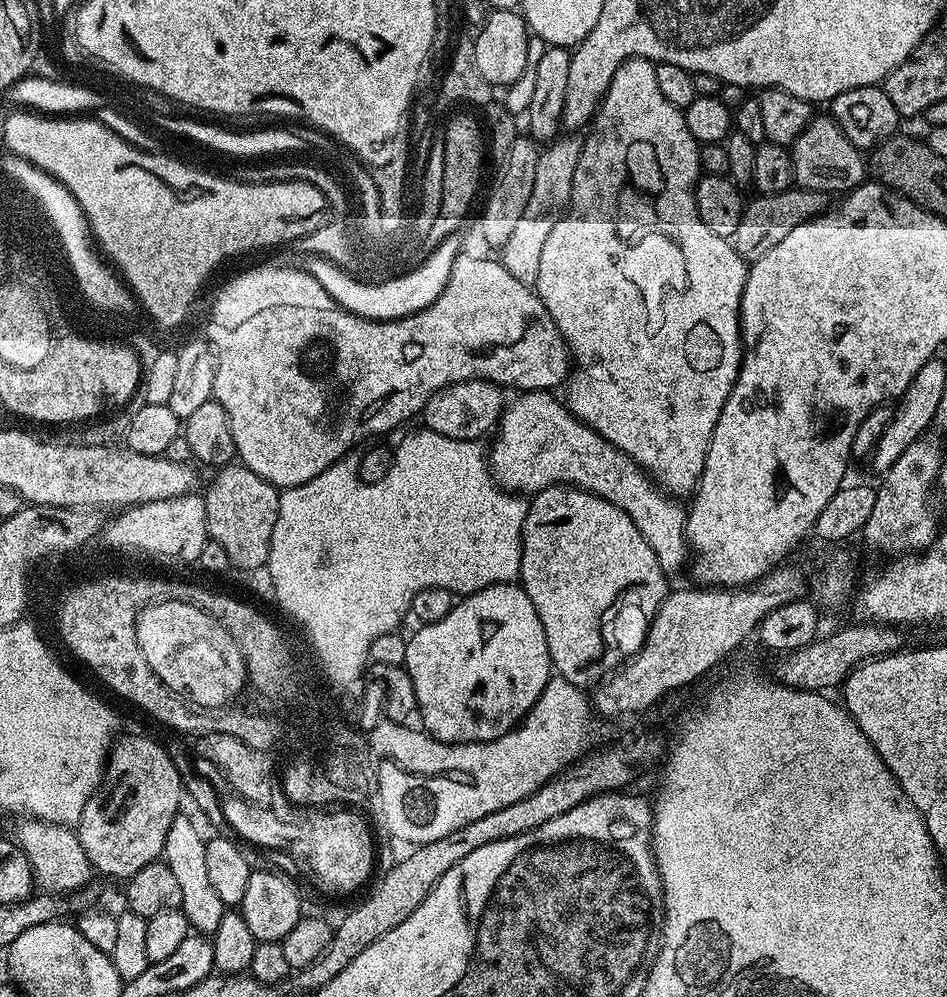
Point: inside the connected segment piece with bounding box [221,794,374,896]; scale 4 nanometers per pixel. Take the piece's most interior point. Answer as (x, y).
(335, 848)

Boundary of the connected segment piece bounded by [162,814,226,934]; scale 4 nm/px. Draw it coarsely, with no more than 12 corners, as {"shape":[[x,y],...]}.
{"shape":[[176,815],[162,859],[182,885],[180,908],[200,934],[226,905],[206,870],[205,837]]}

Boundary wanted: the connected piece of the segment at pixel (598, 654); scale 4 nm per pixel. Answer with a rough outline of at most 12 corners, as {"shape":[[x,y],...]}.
{"shape":[[571,484],[531,497],[518,583],[555,675],[605,679],[608,624],[669,594],[650,542]]}

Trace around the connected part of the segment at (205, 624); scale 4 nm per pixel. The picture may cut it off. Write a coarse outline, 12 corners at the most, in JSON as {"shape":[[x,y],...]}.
{"shape":[[181,600],[136,619],[165,686],[201,709],[240,684],[239,652]]}

